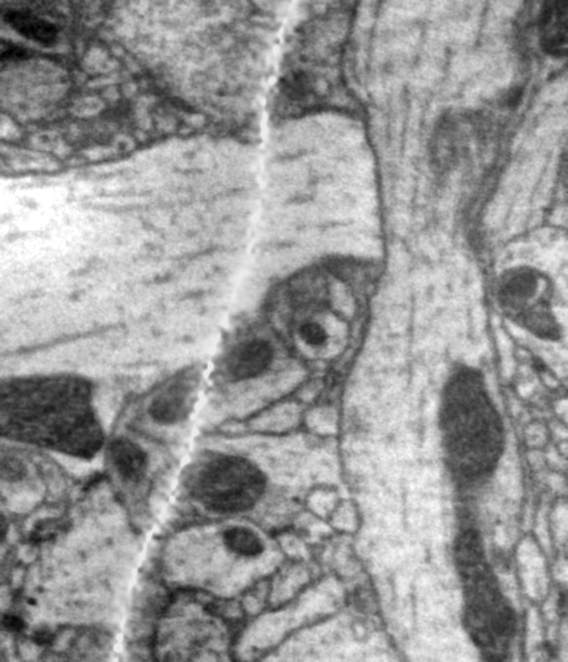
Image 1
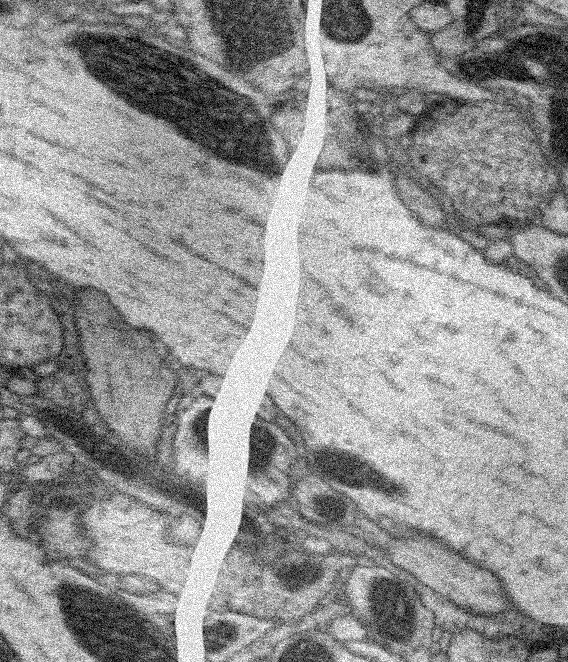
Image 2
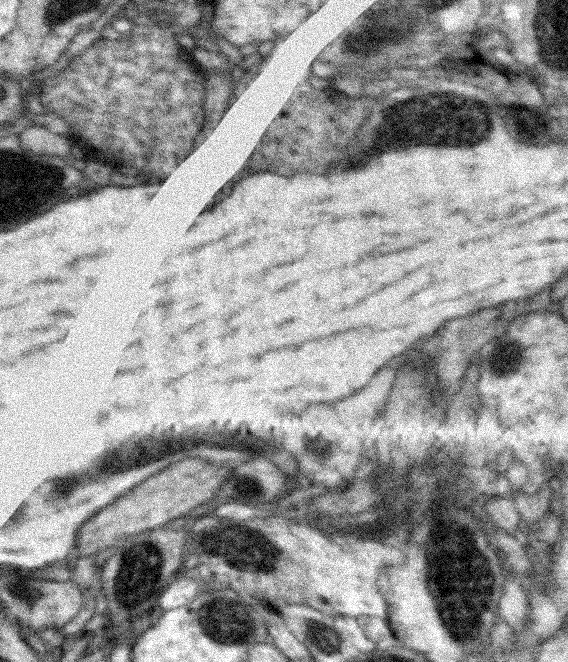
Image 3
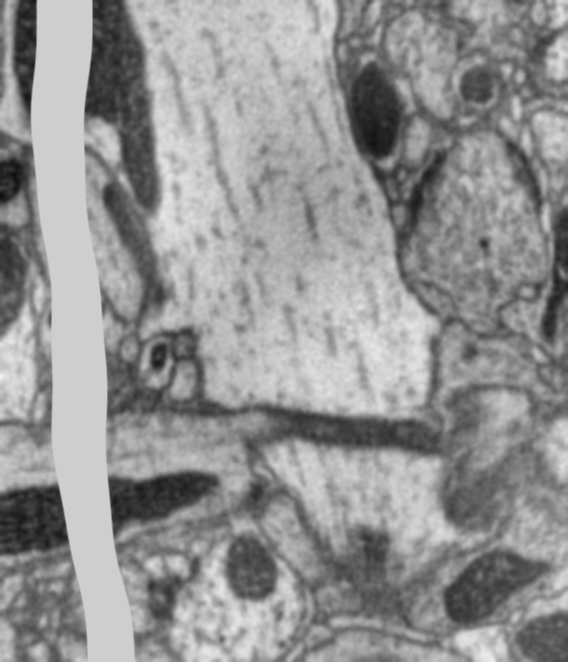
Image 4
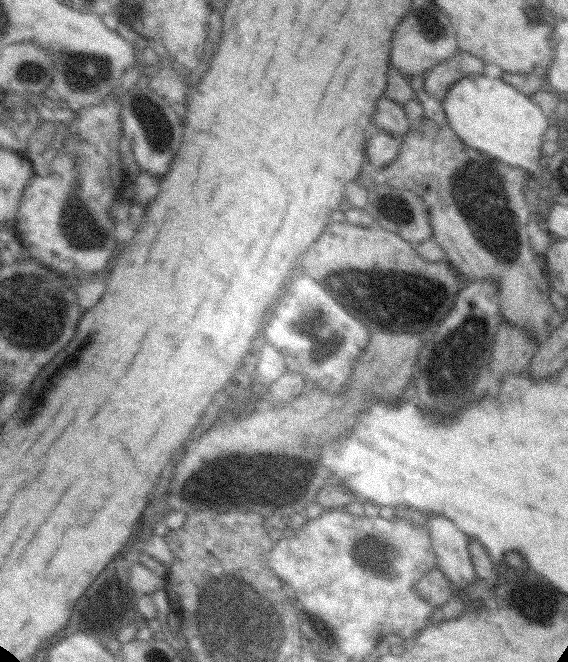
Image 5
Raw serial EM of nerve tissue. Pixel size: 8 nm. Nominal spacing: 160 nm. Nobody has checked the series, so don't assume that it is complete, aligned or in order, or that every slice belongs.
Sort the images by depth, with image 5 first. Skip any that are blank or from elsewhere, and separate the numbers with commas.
5, 1, 4, 3, 2

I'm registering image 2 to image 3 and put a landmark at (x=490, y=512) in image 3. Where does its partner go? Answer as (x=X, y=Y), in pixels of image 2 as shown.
(x=51, y=450)

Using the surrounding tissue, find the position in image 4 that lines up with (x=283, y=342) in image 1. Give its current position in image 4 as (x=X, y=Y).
(x=169, y=317)

